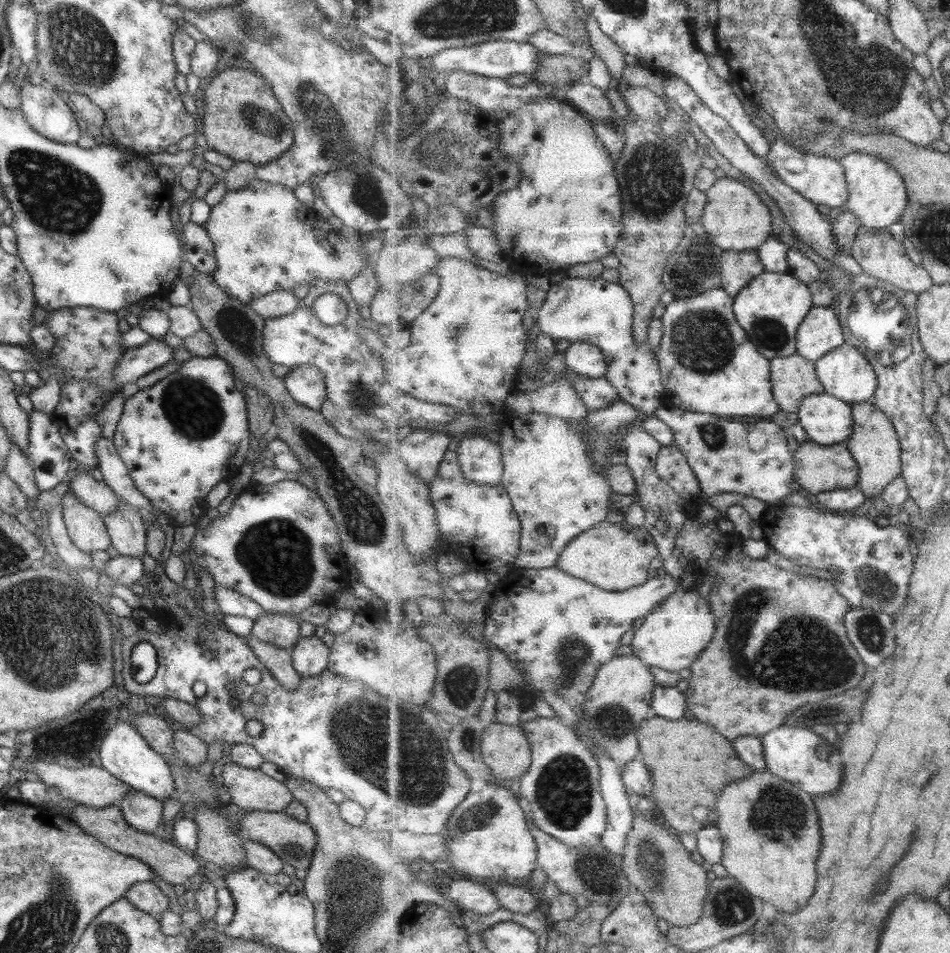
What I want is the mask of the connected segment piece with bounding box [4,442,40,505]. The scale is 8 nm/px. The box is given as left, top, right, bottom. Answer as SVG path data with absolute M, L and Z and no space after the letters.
M11 442L9 453L4 466L4 473L19 487L26 496L30 505L34 504L40 490L34 481L30 460L20 453L20 450Z

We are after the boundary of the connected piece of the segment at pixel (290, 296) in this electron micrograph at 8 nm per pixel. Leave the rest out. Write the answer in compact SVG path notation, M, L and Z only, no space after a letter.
M292 289L280 290L264 294L254 300L249 308L264 322L271 318L285 316L297 309L300 300L293 293Z

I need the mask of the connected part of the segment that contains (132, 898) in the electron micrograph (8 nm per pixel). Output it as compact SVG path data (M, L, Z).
M151 880L132 884L127 889L127 892L124 894L123 897L133 908L140 910L145 914L148 914L156 921L160 918L160 914L169 909L170 906L167 896L163 895L163 893L159 891L159 888L154 883L152 883Z

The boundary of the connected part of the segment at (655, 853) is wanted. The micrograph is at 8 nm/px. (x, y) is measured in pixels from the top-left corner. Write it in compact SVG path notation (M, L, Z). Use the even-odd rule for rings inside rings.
M637 813L623 859L623 868L630 883L647 897L658 918L668 921L670 926L691 926L699 922L711 881L701 863L694 862L691 853L685 850L677 832L662 820Z

